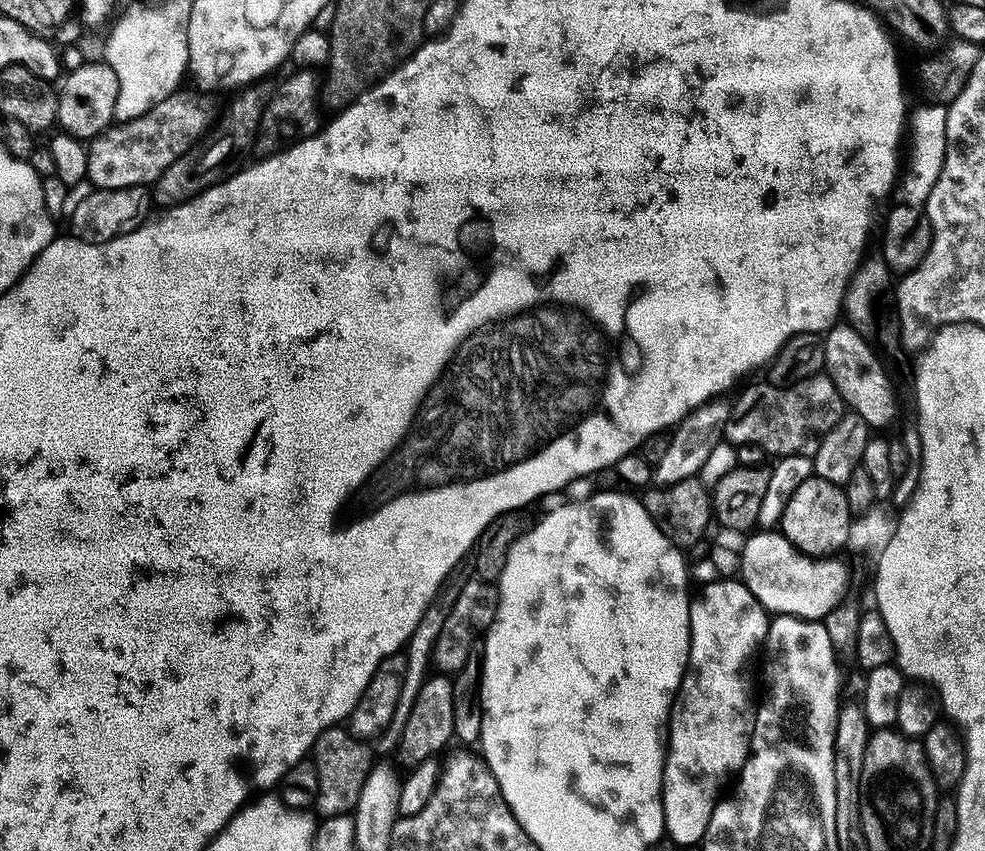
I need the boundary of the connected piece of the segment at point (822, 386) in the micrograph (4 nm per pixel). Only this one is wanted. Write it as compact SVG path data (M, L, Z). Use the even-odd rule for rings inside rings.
M827 374L807 376L796 384L752 384L731 405L729 418L722 425L723 439L735 446L754 443L769 457L815 457L824 435L844 417L846 405Z

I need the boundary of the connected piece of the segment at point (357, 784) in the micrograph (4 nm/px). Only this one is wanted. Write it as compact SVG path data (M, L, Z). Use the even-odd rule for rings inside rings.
M347 727L327 728L316 740L310 758L318 770L318 798L314 805L321 817L347 816L355 813L356 803L362 794L362 786L370 774L374 763L369 745L356 739Z

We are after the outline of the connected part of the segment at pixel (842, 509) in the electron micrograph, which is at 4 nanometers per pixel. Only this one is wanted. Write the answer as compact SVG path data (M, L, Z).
M813 474L786 502L778 528L781 533L800 552L808 556L831 557L839 553L839 548L849 543L854 517L847 505L847 494L841 485L826 482L821 476Z

